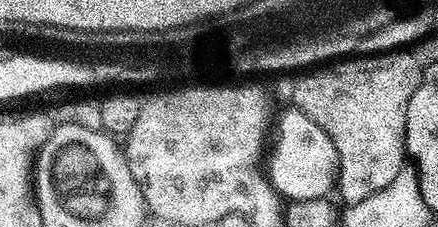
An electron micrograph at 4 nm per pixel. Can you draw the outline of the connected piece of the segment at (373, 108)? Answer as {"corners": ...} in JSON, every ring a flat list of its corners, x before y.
{"corners":[[408,50,381,52,378,56,354,56,345,58,327,66,317,67,307,74,292,88,291,103,299,108,310,122,314,122,334,142,334,150,340,156,338,173,338,193,351,206,370,198,380,192,406,166,404,139,406,138,406,110,410,106,410,98,414,90,418,90,422,71,410,59]]}

